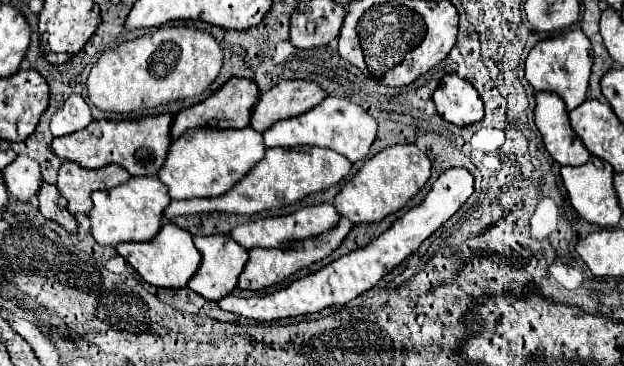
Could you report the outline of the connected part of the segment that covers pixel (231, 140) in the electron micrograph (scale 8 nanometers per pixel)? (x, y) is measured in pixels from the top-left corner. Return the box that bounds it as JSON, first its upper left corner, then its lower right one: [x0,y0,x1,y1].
[158,127,264,199]

